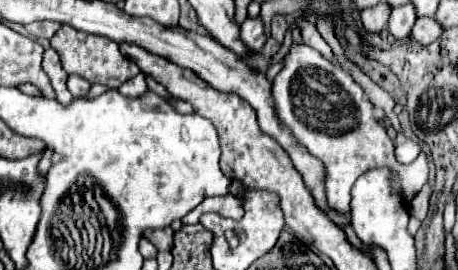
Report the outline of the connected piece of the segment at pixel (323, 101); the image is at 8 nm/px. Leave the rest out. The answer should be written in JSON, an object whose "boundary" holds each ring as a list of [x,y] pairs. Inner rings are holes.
{"boundary":[[[294,44],[284,70],[274,78],[274,102],[278,118],[294,136],[326,166],[326,194],[336,210],[350,212],[350,188],[358,176],[372,168],[390,166],[394,170],[394,190],[412,200],[428,181],[425,152],[412,164],[400,164],[394,158],[394,144],[386,130],[374,120],[374,106],[364,100],[364,90],[342,68],[330,64],[320,52],[306,44]]]}

